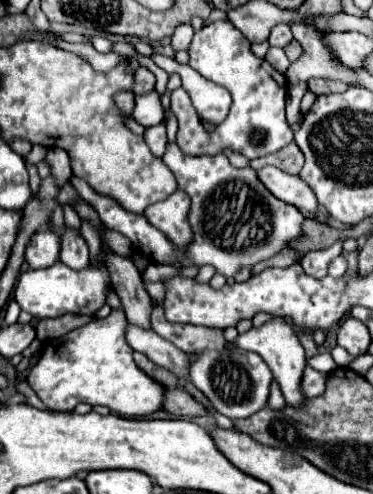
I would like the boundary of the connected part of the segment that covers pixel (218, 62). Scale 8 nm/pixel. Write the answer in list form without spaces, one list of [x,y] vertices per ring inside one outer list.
[[[227,19],[206,25],[194,34],[187,50],[191,68],[215,84],[225,86],[233,96],[233,104],[227,118],[215,128],[213,134],[209,134],[201,126],[187,92],[183,88],[171,92],[171,110],[179,120],[177,144],[185,154],[219,154],[223,148],[229,148],[247,158],[259,158],[293,142],[293,130],[285,118],[287,80],[283,74],[273,70],[269,62],[253,56],[249,46],[249,40],[245,40],[245,36],[241,36],[241,32],[237,32],[237,28]]]

